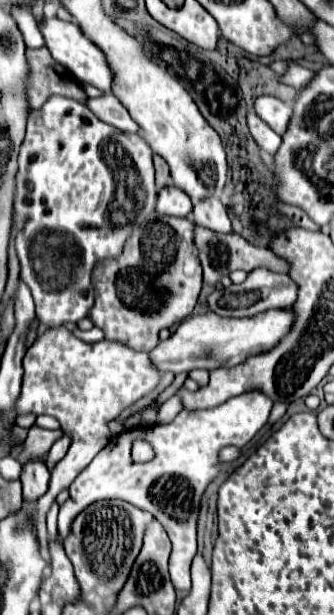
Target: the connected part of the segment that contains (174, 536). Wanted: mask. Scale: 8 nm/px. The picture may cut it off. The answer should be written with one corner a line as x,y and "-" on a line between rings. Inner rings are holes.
249,391
225,401
213,409
195,409
181,411
171,423
153,425
145,429
125,431
117,437
111,437
105,449
77,475
69,487
69,499
59,507
59,529
71,529
73,519
91,503
99,499
123,499
133,503
139,509
149,511
163,527
171,543
169,573
175,589
189,591
191,577
189,567
197,553
197,517
199,501
205,487
219,473
217,453
221,447
247,445
257,431
267,423
273,401
265,393
-
135,439
145,439
151,443
155,457
147,463
135,463
131,459
131,445
-
185,487
185,497
179,497

